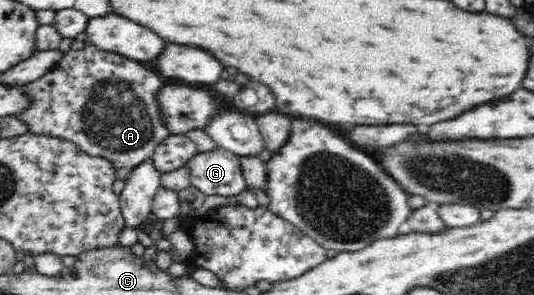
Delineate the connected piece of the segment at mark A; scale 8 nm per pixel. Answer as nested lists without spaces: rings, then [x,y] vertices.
[[[85,41],[82,49],[68,50],[53,70],[24,86],[26,94],[32,98],[32,107],[17,118],[26,122],[34,134],[69,140],[87,155],[108,159],[116,170],[134,170],[144,161],[153,159],[156,147],[171,135],[163,125],[157,105],[161,86],[160,75],[144,67],[142,62],[114,51],[98,49]]]

